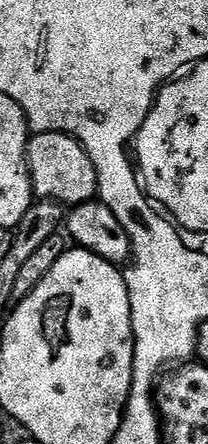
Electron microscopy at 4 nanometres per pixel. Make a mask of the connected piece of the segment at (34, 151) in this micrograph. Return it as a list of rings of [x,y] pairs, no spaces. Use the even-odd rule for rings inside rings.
[[[36,132],[27,142],[27,165],[31,175],[32,193],[40,201],[55,201],[62,206],[74,206],[84,204],[96,199],[99,195],[99,183],[97,182],[97,170],[89,158],[89,154],[81,146],[79,140],[74,140],[64,132]]]

